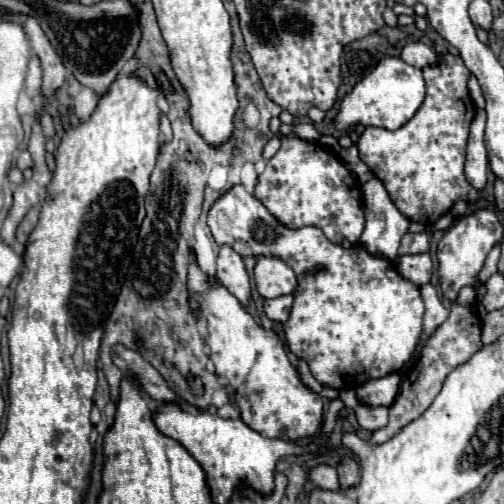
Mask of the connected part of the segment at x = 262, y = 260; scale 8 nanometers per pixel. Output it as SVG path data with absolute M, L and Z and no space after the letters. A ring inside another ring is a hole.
M259 257L255 265L255 285L261 297L273 299L293 293L297 277L285 261L277 257Z

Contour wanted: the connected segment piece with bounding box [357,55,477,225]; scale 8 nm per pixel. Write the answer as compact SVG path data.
M441 55L441 63L437 67L425 67L423 77L427 97L415 117L397 131L367 127L357 139L357 149L361 161L383 181L397 209L407 219L429 221L429 225L433 225L457 199L477 199L477 189L473 189L463 175L465 145L475 105L467 91L469 69L461 57Z

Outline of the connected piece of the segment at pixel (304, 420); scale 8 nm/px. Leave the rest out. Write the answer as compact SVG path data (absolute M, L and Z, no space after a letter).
M191 259L189 265L189 289L191 307L207 317L207 345L211 349L209 357L215 363L215 373L237 389L237 405L245 425L271 439L301 441L313 437L323 423L323 401L301 383L281 339L273 331L259 327L219 281L211 283L201 273L195 259Z

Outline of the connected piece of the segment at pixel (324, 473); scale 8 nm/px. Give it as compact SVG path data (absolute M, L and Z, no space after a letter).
M319 465L315 467L311 473L309 473L311 481L321 487L321 489L329 489L329 491L339 491L341 489L341 483L339 483L339 477L337 477L337 471L329 465Z

